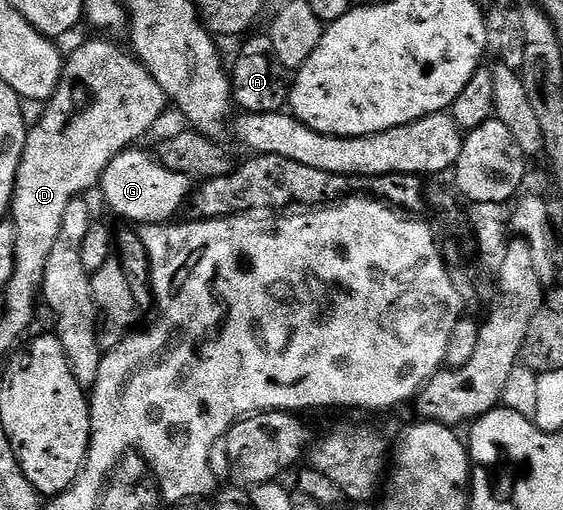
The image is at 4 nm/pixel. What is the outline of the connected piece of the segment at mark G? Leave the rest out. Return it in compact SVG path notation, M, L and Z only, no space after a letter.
M131 148L122 151L114 156L109 162L104 174L100 176L99 193L104 193L104 202L117 214L120 218L125 218L125 223L136 224L132 222L140 222L141 227L158 226L168 224L173 221L172 218L180 209L189 205L190 199L194 193L194 183L191 178L182 176L182 172L170 172L170 168L166 168L161 164L157 157L147 154L140 148Z

